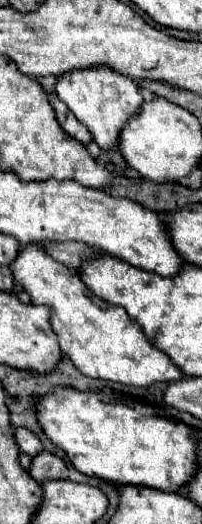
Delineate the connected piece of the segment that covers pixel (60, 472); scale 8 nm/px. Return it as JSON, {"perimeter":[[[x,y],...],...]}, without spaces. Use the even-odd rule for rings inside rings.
{"perimeter":[[[42,451],[38,453],[34,459],[32,459],[32,465],[28,469],[30,477],[36,479],[36,481],[46,481],[46,479],[68,479],[68,467],[66,463],[48,453],[48,451]]]}

